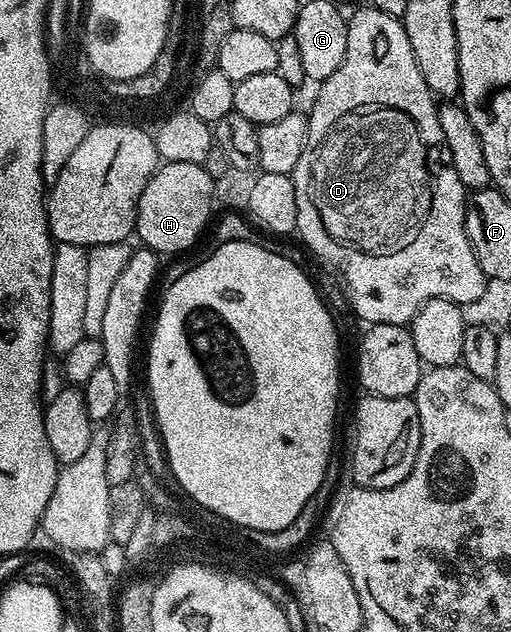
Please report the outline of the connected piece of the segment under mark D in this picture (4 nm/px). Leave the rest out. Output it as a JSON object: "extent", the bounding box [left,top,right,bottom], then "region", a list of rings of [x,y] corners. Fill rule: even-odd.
{"extent":[311,107,433,253],"region":[[[365,107],[355,113],[349,113],[346,117],[341,117],[333,125],[333,129],[323,139],[323,143],[317,146],[313,159],[313,178],[311,187],[313,188],[313,198],[315,207],[319,211],[319,219],[323,219],[323,227],[339,243],[355,247],[360,253],[394,253],[396,249],[407,247],[411,239],[423,227],[427,219],[427,211],[431,211],[431,199],[433,198],[433,183],[431,180],[431,161],[425,158],[427,147],[419,135],[413,120],[403,111],[398,109],[383,109],[380,107]]]}

